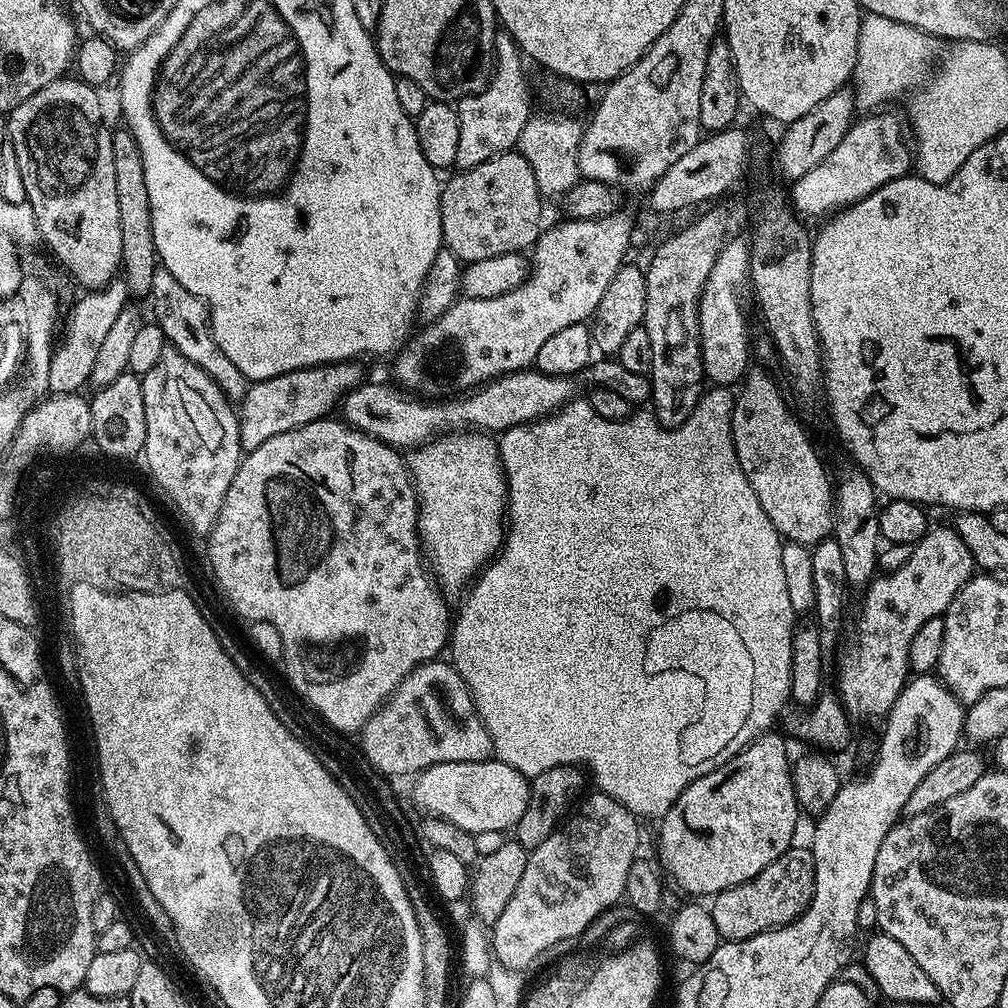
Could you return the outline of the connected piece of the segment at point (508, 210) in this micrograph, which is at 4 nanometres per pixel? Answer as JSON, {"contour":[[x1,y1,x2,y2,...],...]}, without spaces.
{"contour":[[517,150,503,152,494,158,490,158,486,162,482,162,478,166,465,168,457,171,455,174,457,176,452,176,449,180,445,179,443,181,440,190,440,213,442,214,444,247,452,251,460,262,463,262,465,265,470,265,474,262,482,262,486,258,498,258,498,254,510,254,511,252,523,253,525,251,524,248,531,249,533,245,535,245,536,241,539,240,542,231,542,225,540,225,540,223,544,220,544,208,540,205,542,195,539,190,539,184,535,181,534,170,530,168,530,164,527,162,526,158,523,157,521,152]]}

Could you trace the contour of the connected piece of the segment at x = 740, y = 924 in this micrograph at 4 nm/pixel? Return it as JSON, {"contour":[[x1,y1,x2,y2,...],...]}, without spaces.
{"contour":[[793,846,782,853,762,874,711,897,710,913,721,941,745,940,754,934,781,928,800,917,812,903,814,869,812,853,807,847]]}

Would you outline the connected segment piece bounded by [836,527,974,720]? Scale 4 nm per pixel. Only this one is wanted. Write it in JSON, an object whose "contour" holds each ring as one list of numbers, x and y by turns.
{"contour":[[933,527,914,545,905,564,893,572,877,575,863,589,864,601,860,604,860,617,856,620,856,645,841,654,840,669,836,672,836,684,840,687,838,700,849,717,857,716,860,720,868,720,871,716,887,717,910,679,910,642,914,642,914,634,918,634,930,618,943,616,964,583,972,579,974,565,970,550,966,550,966,546,951,531,948,532]]}

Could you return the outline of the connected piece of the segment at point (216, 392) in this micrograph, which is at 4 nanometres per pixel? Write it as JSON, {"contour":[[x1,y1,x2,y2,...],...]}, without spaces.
{"contour":[[175,350,165,351,156,369,143,377,142,398,146,402,146,442,142,460,148,463,156,484,176,500,176,508,192,523,192,528,201,538,207,537,216,524,224,505,226,494,240,469,240,422,224,391,194,362]]}

